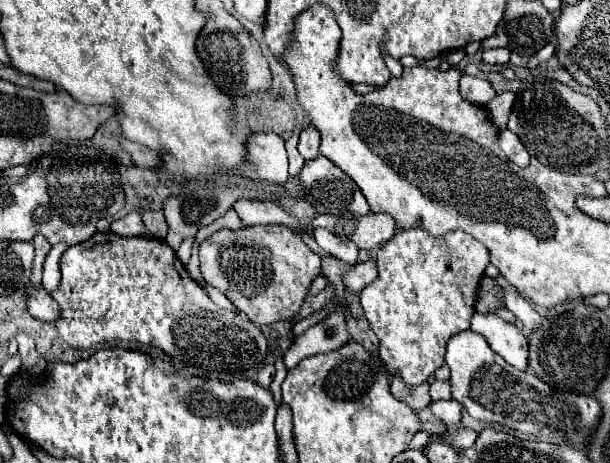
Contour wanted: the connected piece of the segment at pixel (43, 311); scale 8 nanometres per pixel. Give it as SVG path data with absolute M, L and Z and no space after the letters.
M38 286L38 288L34 288L30 292L28 312L30 312L30 316L34 316L34 318L38 318L42 322L48 322L48 324L54 324L56 320L60 320L58 304L46 294L46 290L42 286Z

